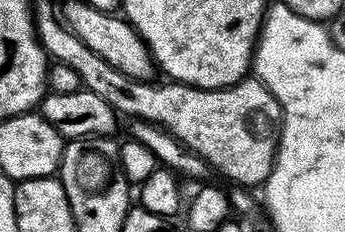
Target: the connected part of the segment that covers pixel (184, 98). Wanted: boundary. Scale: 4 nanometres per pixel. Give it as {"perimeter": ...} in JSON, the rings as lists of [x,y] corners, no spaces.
{"perimeter":[[[56,19],[40,21],[39,39],[46,53],[56,63],[71,66],[75,74],[79,74],[81,88],[91,94],[99,94],[103,102],[107,102],[114,112],[122,117],[131,116],[134,121],[145,121],[157,125],[165,133],[169,133],[178,143],[185,146],[193,154],[206,161],[215,173],[222,172],[234,185],[264,185],[271,174],[273,162],[277,158],[277,137],[281,132],[281,103],[274,98],[266,84],[256,78],[246,78],[230,88],[194,88],[191,84],[164,82],[157,84],[153,80],[136,80],[111,66],[111,62],[103,62],[87,42],[83,42],[69,28],[62,26]]]}

